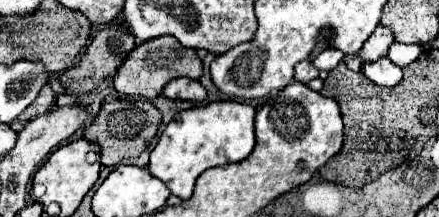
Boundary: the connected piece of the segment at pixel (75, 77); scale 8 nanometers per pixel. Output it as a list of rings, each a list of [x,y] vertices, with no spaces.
[[[107,24],[103,30],[97,32],[97,36],[89,44],[87,52],[83,54],[81,62],[77,66],[73,66],[71,70],[67,70],[65,74],[61,74],[61,82],[69,88],[69,94],[85,94],[85,92],[91,92],[107,76],[113,76],[117,72],[117,68],[121,66],[121,62],[127,58],[127,54],[133,48],[135,48],[135,38],[131,36],[131,32],[125,26],[121,26],[121,24]]]

